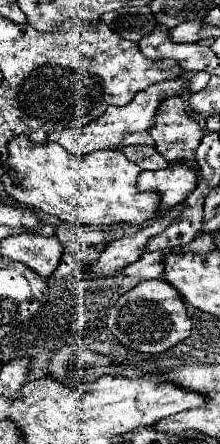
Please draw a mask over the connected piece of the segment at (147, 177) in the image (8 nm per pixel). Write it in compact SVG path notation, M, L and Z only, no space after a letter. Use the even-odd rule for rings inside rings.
M172 162L164 170L146 170L138 176L138 188L158 190L162 196L162 208L180 204L198 184L198 172L182 162Z

